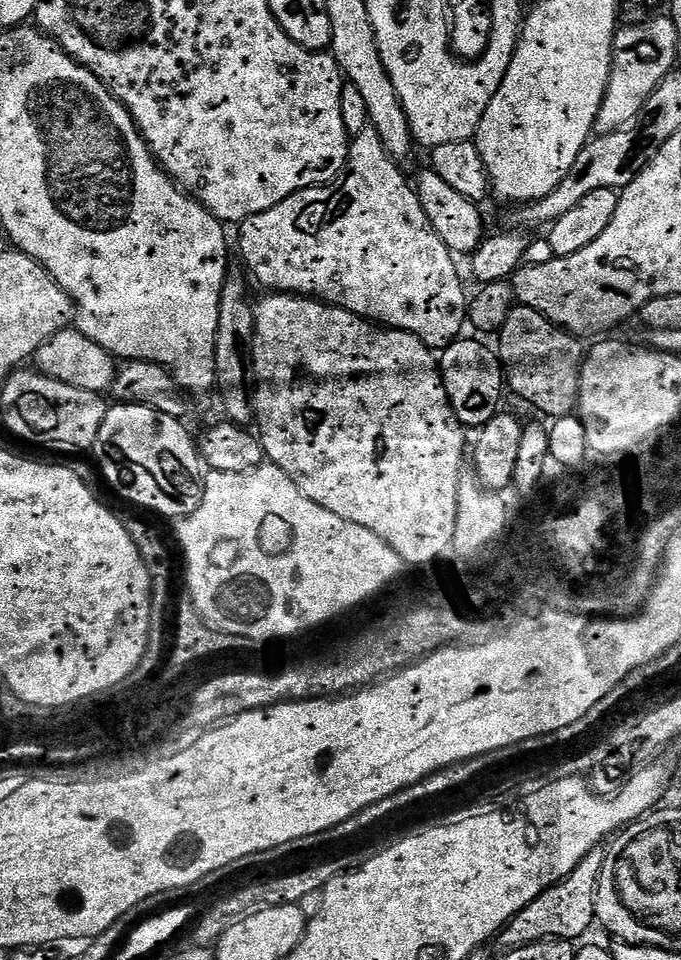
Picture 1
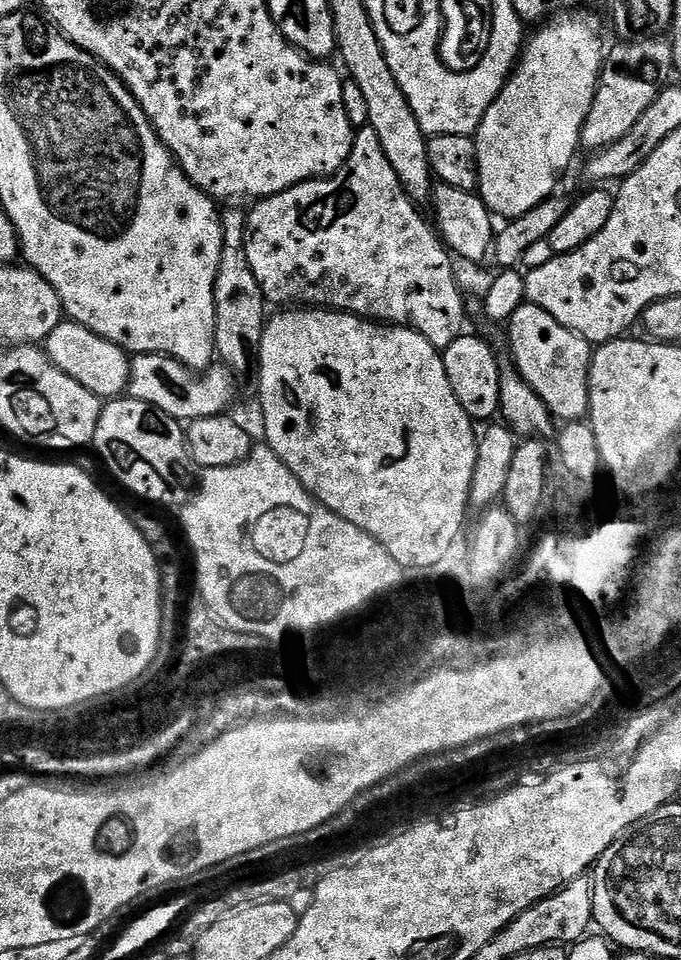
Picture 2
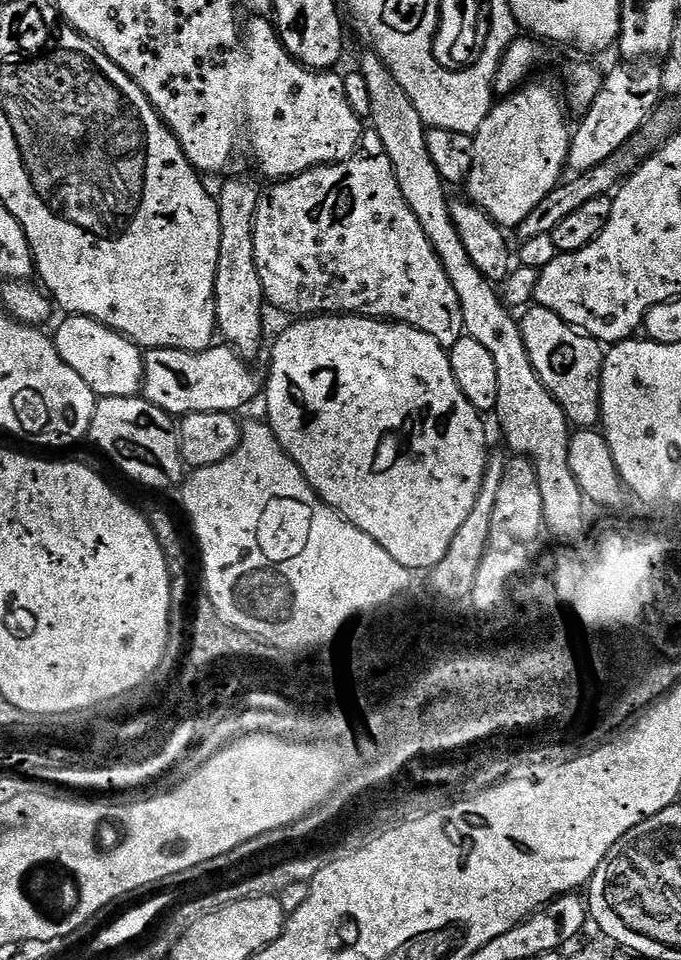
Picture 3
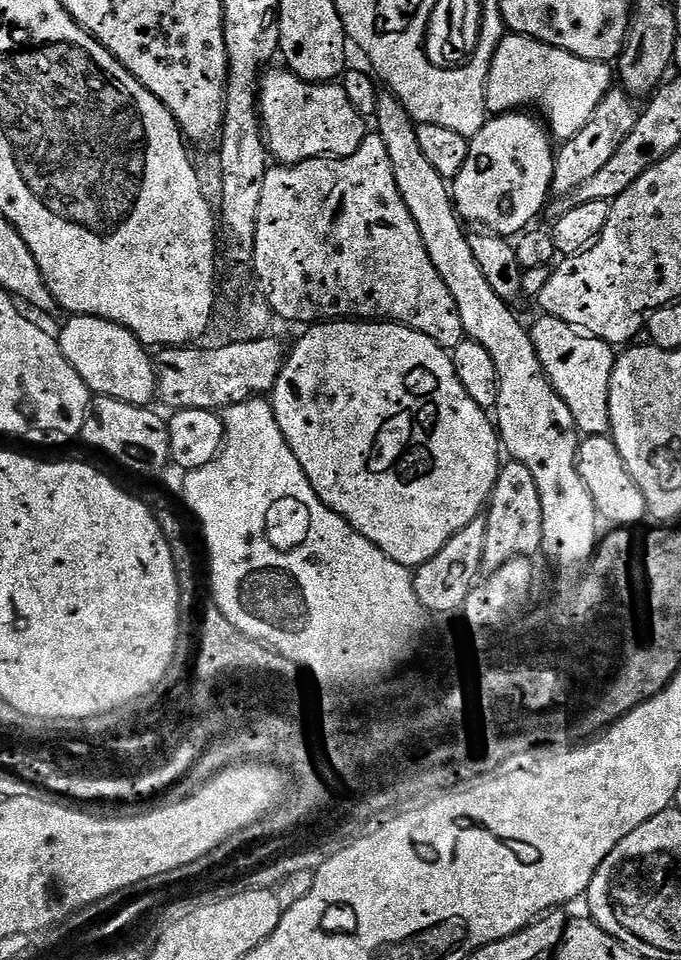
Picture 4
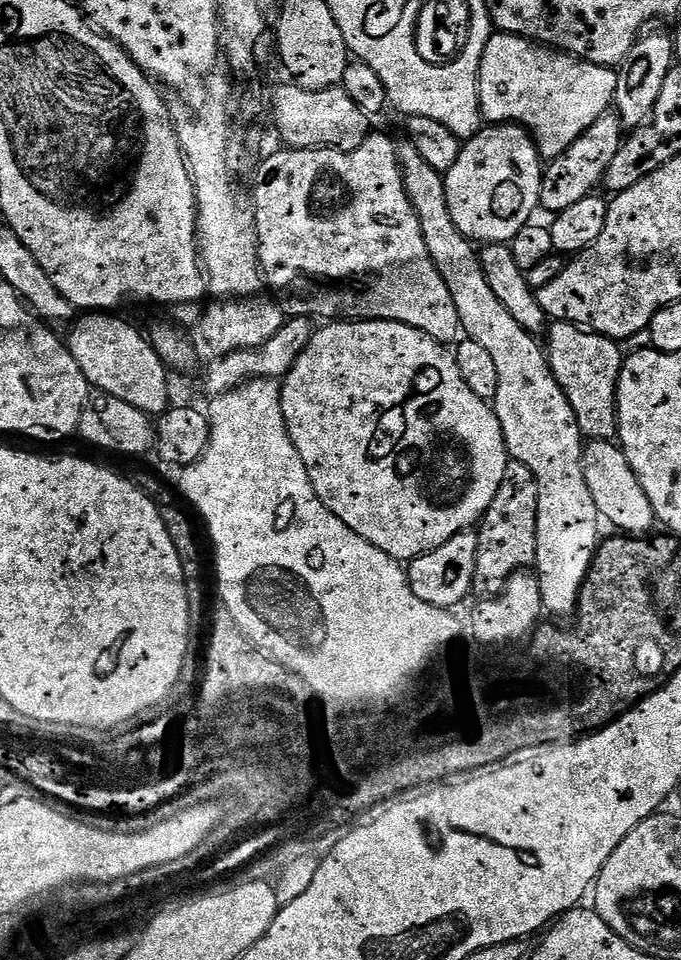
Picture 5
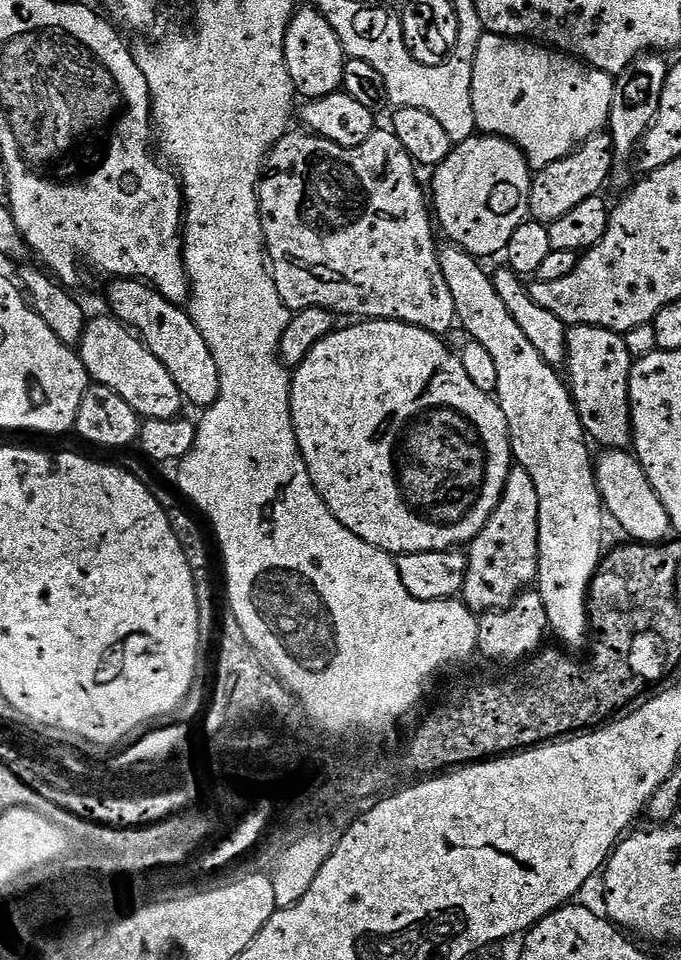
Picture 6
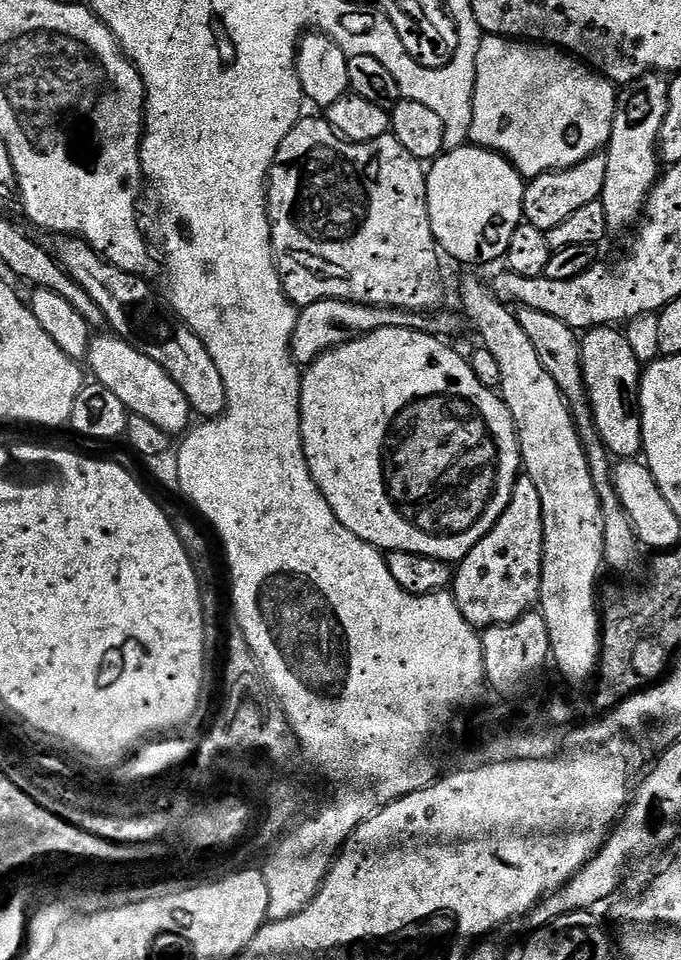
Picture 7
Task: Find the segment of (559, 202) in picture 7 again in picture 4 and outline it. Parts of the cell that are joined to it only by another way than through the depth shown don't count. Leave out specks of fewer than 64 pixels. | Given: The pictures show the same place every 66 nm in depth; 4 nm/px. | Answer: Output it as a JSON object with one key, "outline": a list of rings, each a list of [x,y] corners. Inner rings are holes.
{"outline":[[[612,87],[602,98],[602,102],[598,102],[598,110],[594,110],[590,122],[586,122],[586,126],[582,126],[582,130],[578,130],[574,138],[565,140],[559,145],[555,153],[554,176],[550,189],[553,197],[565,196],[570,194],[570,190],[578,190],[582,182],[594,178],[594,174],[598,174],[598,170],[603,170],[606,162],[610,162],[610,158],[618,154],[618,146],[622,146],[626,134],[630,134],[630,130],[634,130],[636,125],[638,115],[636,104],[637,101],[629,96],[623,87]]]}

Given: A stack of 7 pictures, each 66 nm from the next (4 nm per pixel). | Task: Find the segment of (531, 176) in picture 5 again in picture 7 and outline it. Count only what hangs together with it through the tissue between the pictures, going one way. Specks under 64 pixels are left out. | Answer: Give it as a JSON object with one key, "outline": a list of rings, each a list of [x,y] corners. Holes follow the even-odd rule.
{"outline":[[[465,146],[462,148],[449,148],[441,152],[435,160],[431,161],[426,175],[428,177],[426,182],[426,202],[430,210],[430,230],[436,239],[436,247],[440,249],[441,253],[447,259],[449,256],[450,259],[457,260],[460,264],[492,264],[495,260],[503,261],[507,257],[510,238],[514,235],[514,230],[518,230],[518,226],[524,220],[524,186],[526,180],[525,177],[520,175],[520,171],[502,154],[491,152],[488,148]]]}

